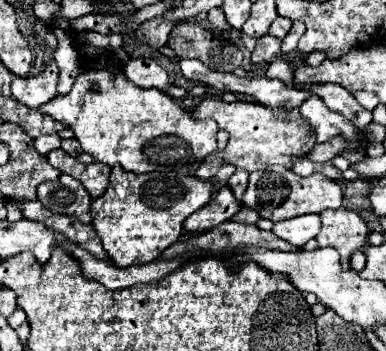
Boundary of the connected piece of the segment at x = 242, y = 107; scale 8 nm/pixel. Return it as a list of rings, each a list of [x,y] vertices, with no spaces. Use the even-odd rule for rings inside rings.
[[[202,100],[190,114],[196,120],[200,118],[216,120],[218,126],[226,130],[230,136],[224,150],[218,150],[212,156],[206,156],[204,162],[200,162],[200,168],[196,170],[196,176],[200,180],[210,180],[212,176],[216,176],[218,168],[226,162],[246,172],[262,170],[272,164],[290,168],[292,156],[304,156],[316,144],[316,136],[310,130],[308,122],[300,116],[298,108],[292,108],[288,112],[272,112],[270,108],[264,108],[264,104],[256,104],[248,100],[236,100],[232,104],[224,100]]]

